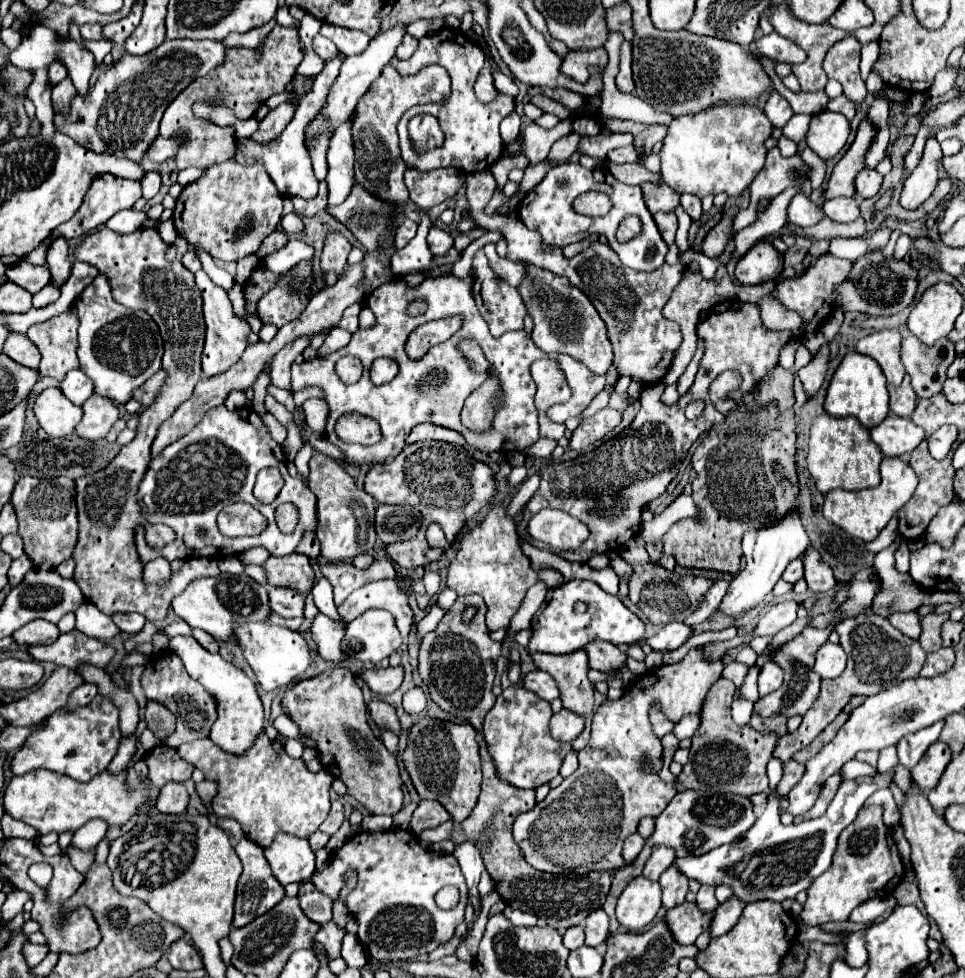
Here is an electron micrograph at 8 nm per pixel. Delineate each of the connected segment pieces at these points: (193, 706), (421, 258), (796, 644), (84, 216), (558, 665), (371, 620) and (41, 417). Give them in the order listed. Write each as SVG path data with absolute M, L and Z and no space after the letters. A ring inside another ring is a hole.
M167 652L159 658L151 658L149 666L143 672L141 682L143 682L145 696L149 700L163 704L165 708L169 708L177 716L177 730L175 730L175 734L165 738L167 746L179 748L183 742L191 742L191 740L199 740L199 738L209 736L209 728L217 720L215 698L197 680L193 680L187 674L183 662L173 652Z
M427 213L421 216L421 221L418 225L417 235L405 248L397 250L391 258L391 270L395 276L403 278L409 272L415 270L423 270L425 266L431 264L431 250L427 248L426 237L432 226L432 222Z
M833 620L833 622L831 622L827 628L823 628L823 630L809 626L809 628L805 628L799 636L795 636L793 640L789 640L787 644L779 646L777 650L771 652L769 660L775 662L775 664L779 664L779 666L783 668L783 672L785 672L785 682L783 682L783 686L781 686L777 692L771 692L769 696L765 696L765 698L761 698L761 700L755 702L755 712L757 712L759 716L767 718L767 716L771 716L771 714L775 714L775 712L785 714L785 716L795 716L795 714L803 716L803 714L811 708L811 704L815 702L815 698L817 698L817 694L819 694L819 682L821 682L819 674L815 674L815 670L813 670L815 652L817 652L817 648L819 648L821 644L827 642L827 638L829 638L829 634L831 634L831 630L835 628L837 622L839 622L839 620Z
M103 174L99 176L93 184L91 184L91 190L85 194L85 200L81 204L81 208L75 212L75 216L71 220L67 220L65 224L61 224L57 230L54 230L51 234L51 238L47 238L39 248L35 248L35 252L31 252L29 256L25 256L25 260L29 264L45 264L45 254L47 254L47 248L51 244L51 240L63 236L67 240L71 238L81 238L85 236L89 230L95 230L97 226L103 226L113 214L117 214L119 210L125 210L125 208L131 208L137 200L141 198L141 184L135 182L135 180L121 180L121 178L115 178L113 174ZM31 256L35 256L35 260L31 260Z
M577 650L567 656L533 654L531 656L539 670L549 672L559 688L563 706L579 716L593 714L593 684L587 680L587 652Z
M367 610L347 624L341 648L361 664L377 664L397 652L401 634L387 610Z
M59 388L43 390L35 400L35 416L49 436L69 436L83 418L83 408L69 402Z

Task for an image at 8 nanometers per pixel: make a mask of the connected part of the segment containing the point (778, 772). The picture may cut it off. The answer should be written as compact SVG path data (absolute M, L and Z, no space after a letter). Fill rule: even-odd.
M772 757L767 765L767 775L769 779L769 788L771 791L775 791L775 788L777 787L782 774L782 764L780 760Z

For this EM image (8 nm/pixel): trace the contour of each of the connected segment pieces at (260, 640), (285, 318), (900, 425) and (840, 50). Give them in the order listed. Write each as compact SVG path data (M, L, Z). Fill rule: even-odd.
M247 622L237 624L235 628L235 644L243 650L245 660L257 674L259 686L263 690L275 690L283 688L285 680L291 680L293 676L299 676L305 672L305 668L311 664L311 652L299 632L293 632L283 626L273 626L269 622Z
M285 274L279 280L279 284L259 300L257 314L263 324L275 324L277 328L281 328L283 324L295 320L305 310L311 294L299 296L297 292L291 290L291 282L293 278Z
M889 414L879 426L871 428L871 440L881 448L883 456L901 456L911 452L925 440L925 430L911 418Z
M845 36L835 42L825 54L825 74L843 84L843 94L853 102L861 102L867 94L865 82L859 76L861 44L855 36Z

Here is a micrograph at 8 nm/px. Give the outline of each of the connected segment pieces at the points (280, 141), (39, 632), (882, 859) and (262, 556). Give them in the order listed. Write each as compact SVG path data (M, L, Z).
M335 58L331 62L325 62L325 70L315 78L315 84L311 88L311 92L301 100L293 120L289 122L289 126L283 130L283 134L267 144L259 144L251 138L243 138L235 142L235 156L231 158L233 162L239 162L243 166L251 166L251 164L263 164L265 172L271 176L273 184L279 188L279 192L283 196L299 196L299 198L315 198L317 196L317 178L313 176L313 166L311 166L311 158L309 152L305 148L305 128L307 124L311 124L311 120L315 120L317 112L321 112L323 104L327 102L327 92L331 90L331 84L337 80L339 76L339 68L341 68L341 58Z
M33 620L25 624L13 634L15 642L21 646L39 646L39 644L53 644L59 638L59 628L47 620Z
M881 806L861 808L859 814L857 814L857 818L841 832L831 868L827 872L823 872L811 884L811 888L807 890L807 902L803 904L803 910L799 914L799 920L803 924L807 924L807 926L819 926L819 924L825 924L825 922L843 922L843 920L849 920L849 914L859 904L863 904L865 900L875 898L875 896L889 896L891 890L901 882L901 878L903 878L903 866L901 866L901 860L899 860L897 846L895 846L895 842L891 838L891 832L883 824L881 812L883 812Z
M251 548L251 550L243 552L243 554L239 554L241 562L245 562L245 564L265 564L269 556L271 554L267 554L265 548Z

